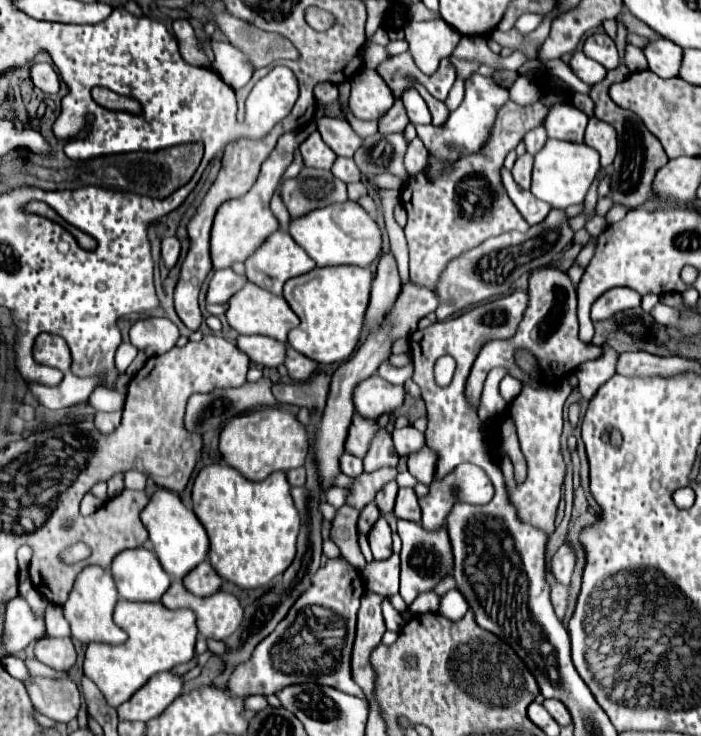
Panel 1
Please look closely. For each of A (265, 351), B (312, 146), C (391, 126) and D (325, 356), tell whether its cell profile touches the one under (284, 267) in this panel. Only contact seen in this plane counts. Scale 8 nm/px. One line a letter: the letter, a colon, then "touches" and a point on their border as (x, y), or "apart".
A: apart
B: apart
C: apart
D: touches (295, 276)

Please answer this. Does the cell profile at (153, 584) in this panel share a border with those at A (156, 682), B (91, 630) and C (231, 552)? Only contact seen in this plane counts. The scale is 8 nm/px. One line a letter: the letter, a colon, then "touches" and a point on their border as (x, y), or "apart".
A: apart
B: touches (115, 583)
C: apart

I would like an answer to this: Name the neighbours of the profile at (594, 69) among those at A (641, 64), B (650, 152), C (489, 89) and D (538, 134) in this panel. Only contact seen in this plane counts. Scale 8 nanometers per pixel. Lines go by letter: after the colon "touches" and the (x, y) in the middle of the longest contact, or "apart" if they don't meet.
A: apart
B: touches (602, 79)
C: apart
D: apart

